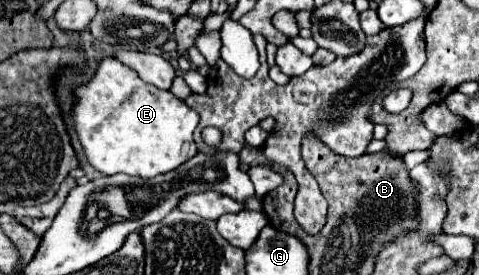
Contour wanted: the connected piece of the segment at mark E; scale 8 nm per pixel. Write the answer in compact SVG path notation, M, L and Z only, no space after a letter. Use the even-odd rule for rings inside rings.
M106 58L100 64L94 80L90 80L86 86L76 88L76 96L78 96L78 104L74 108L76 132L80 136L80 142L90 164L106 176L122 172L138 178L152 178L176 170L180 164L184 164L198 152L194 142L194 130L200 120L198 114L192 108L188 108L184 100L176 98L172 92L160 90L144 82L130 66L124 66L116 58Z

